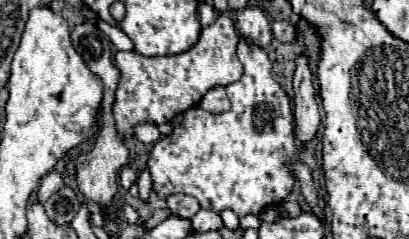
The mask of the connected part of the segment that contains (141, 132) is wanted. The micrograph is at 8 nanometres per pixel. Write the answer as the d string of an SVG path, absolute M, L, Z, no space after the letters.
M142 123L134 129L134 135L142 141L142 143L156 143L160 139L160 133L156 129L154 123Z

